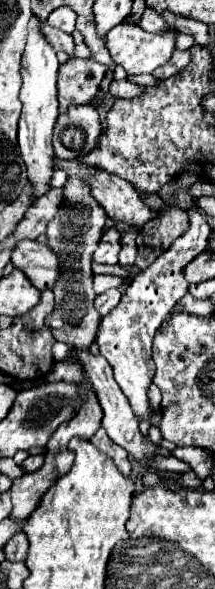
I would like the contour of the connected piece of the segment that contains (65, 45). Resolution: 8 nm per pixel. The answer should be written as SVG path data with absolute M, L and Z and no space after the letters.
M44 21L44 25L42 25L42 29L44 29L44 35L48 37L48 41L52 43L52 47L56 49L56 51L64 51L64 53L68 53L68 55L74 55L74 37L72 35L68 35L68 33L64 33L64 31L60 31L60 29L54 29L54 27L50 27L46 21Z

